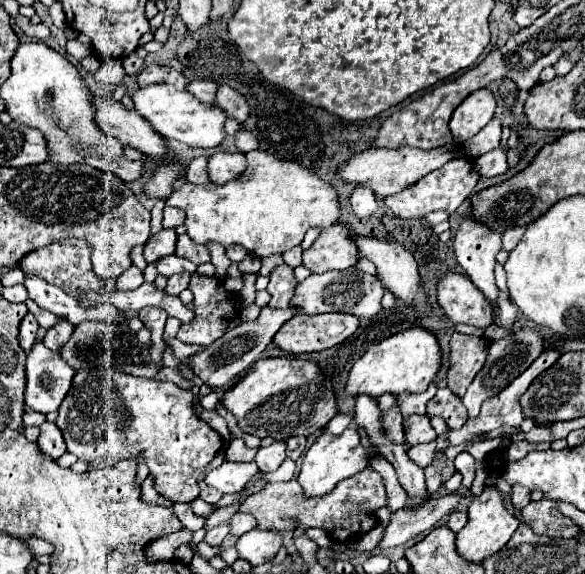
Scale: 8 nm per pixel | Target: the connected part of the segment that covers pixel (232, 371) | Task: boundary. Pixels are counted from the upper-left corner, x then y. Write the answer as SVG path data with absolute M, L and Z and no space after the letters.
M264 307L260 317L256 321L246 321L236 325L234 329L230 329L228 333L224 333L224 337L220 337L218 341L214 341L212 345L204 347L204 351L194 353L188 357L186 363L177 360L170 347L166 347L162 351L162 363L166 367L173 369L178 368L180 365L186 364L196 377L200 377L204 381L204 385L216 389L216 387L224 387L228 385L232 379L236 379L238 375L246 373L248 369L252 369L252 365L258 361L260 353L266 349L266 345L272 341L272 337L276 335L276 331L284 325L284 321L288 321L290 317L294 317L298 313L298 309L270 309Z

